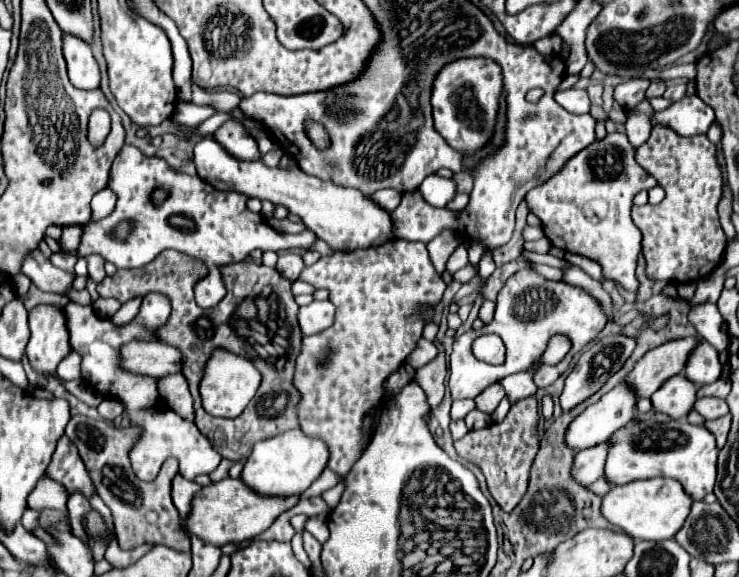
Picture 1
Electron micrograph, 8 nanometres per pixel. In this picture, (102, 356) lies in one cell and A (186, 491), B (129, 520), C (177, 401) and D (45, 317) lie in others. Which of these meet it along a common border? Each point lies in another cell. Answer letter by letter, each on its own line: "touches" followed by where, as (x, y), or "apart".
A: touches (186, 477)
B: touches (159, 468)
C: touches (178, 415)
D: touches (67, 329)

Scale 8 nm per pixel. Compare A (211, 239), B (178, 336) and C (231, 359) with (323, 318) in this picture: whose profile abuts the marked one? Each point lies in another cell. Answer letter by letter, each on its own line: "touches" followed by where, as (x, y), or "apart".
A: apart
B: touches (298, 323)
C: apart

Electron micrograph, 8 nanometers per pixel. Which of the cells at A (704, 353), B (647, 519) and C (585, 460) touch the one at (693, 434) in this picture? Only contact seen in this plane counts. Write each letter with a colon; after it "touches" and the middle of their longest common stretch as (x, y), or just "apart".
A: apart
B: touches (659, 476)
C: touches (606, 458)

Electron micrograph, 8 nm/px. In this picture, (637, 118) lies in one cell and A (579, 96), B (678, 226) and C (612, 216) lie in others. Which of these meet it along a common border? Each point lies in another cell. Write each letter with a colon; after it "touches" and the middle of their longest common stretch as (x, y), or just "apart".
A: apart
B: touches (647, 139)
C: touches (629, 141)

